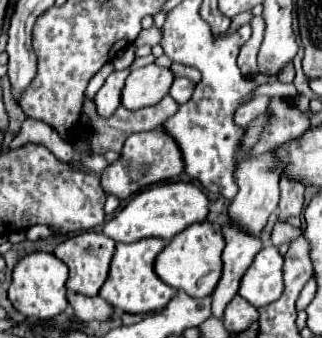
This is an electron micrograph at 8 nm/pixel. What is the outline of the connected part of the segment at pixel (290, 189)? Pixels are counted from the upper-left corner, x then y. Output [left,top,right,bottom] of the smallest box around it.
[277,178,305,222]

